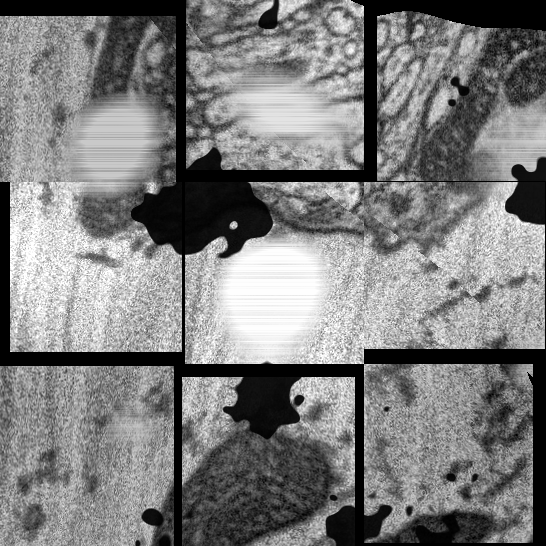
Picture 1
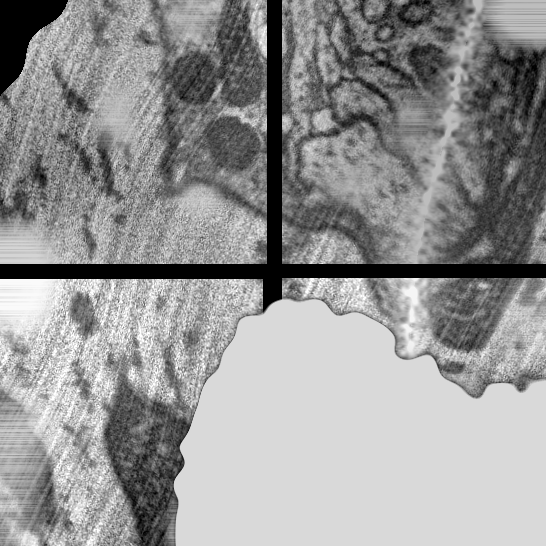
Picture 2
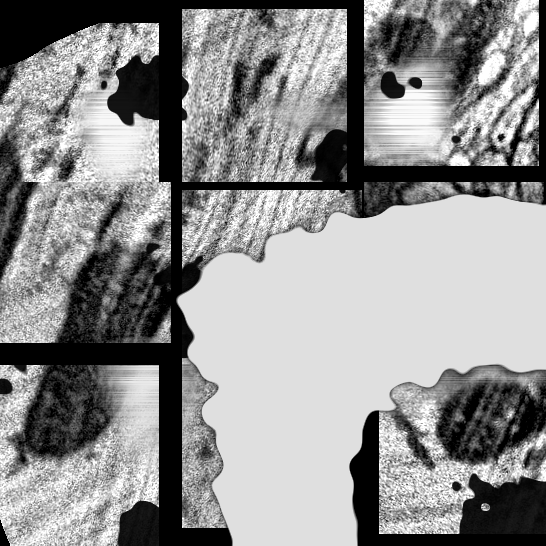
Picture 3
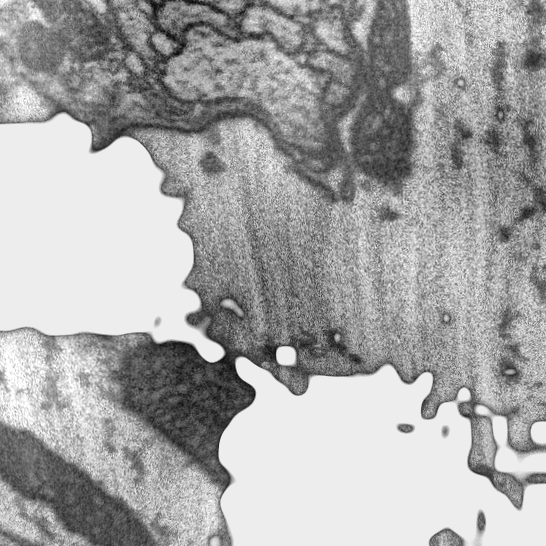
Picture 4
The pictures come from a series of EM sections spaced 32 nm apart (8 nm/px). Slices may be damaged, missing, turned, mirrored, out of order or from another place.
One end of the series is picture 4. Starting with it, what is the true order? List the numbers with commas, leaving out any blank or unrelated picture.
4, 1, 3, 2

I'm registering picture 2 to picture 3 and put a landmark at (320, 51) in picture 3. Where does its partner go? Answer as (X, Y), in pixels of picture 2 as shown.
(133, 103)

